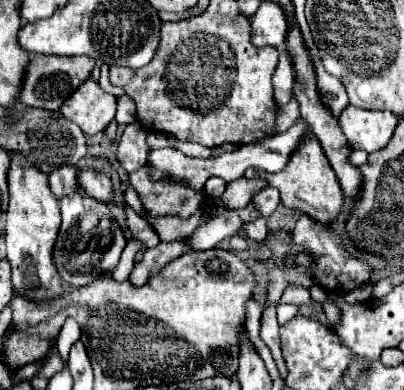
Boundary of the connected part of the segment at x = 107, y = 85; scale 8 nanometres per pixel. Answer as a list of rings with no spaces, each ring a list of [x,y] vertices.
[[[102,64],[101,75],[98,81],[100,87],[107,93],[114,95],[115,97],[120,97],[125,94],[120,88],[113,86],[109,80],[109,66],[107,64]]]

